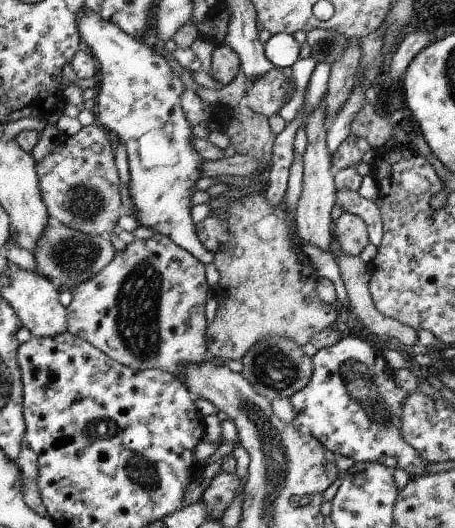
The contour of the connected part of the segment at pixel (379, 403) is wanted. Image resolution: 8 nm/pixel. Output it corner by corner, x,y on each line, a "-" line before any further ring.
348,336
346,338
341,338
334,346
320,349
313,357
313,375
309,380
309,383
297,393
294,393
291,397
291,405
295,410
295,417
293,424
298,428
303,425
304,428
313,436
316,437
322,444
325,449
331,451
336,456
345,456
351,457
355,462
375,462
385,467
388,467
391,471
396,470
397,468
406,471
411,477
417,476
428,476
433,474
427,471
427,462
422,458
422,455
413,447
407,443
407,440
404,440
402,436
402,415
404,410
404,402
408,396
407,390
399,387
395,380
393,380
393,369
389,367
387,360
385,359
383,350
380,348
375,348
372,344
369,344
367,340
360,339
359,337

